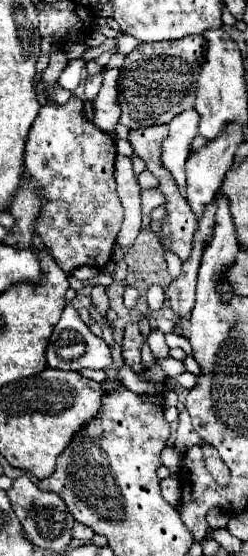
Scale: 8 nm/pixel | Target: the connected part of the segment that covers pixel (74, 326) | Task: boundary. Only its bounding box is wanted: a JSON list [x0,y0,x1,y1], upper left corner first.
[47,305,113,371]

